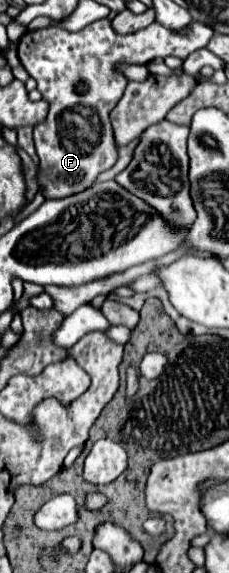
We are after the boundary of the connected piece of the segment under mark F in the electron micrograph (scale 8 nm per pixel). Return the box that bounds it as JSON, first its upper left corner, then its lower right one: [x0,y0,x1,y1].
[17,19,213,199]

